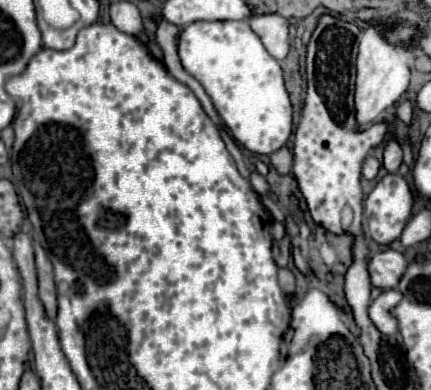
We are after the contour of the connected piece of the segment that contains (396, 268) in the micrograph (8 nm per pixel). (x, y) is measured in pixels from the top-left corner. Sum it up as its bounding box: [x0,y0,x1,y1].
[367,249,407,289]

